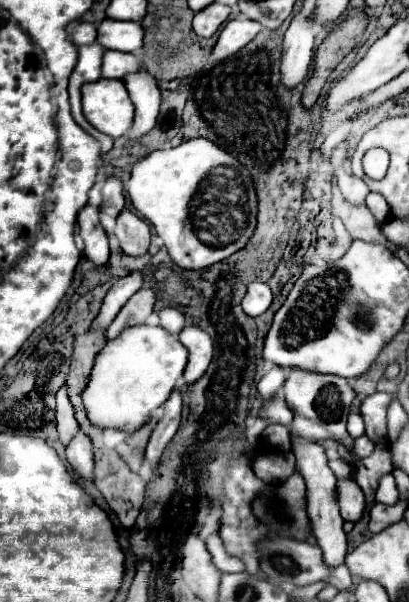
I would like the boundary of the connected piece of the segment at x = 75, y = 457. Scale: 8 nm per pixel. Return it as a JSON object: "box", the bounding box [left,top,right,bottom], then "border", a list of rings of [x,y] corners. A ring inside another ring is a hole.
{"box":[66,429,94,479],"border":[[[78,429],[76,437],[66,447],[66,459],[68,463],[78,471],[84,479],[94,479],[94,459],[92,459],[92,441],[90,437]]]}

